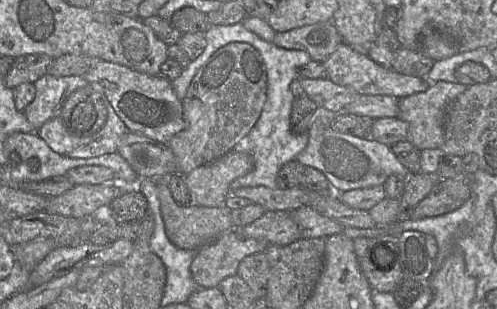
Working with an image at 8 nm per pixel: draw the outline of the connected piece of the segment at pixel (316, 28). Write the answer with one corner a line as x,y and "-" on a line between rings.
332,19
295,28
283,33
276,33
272,43
284,49
305,51
313,61
324,62
343,42

